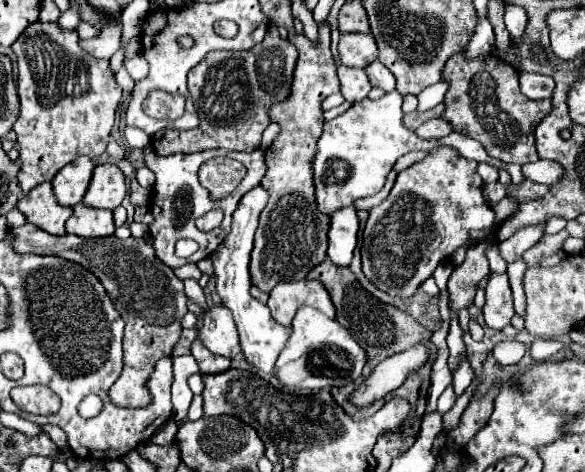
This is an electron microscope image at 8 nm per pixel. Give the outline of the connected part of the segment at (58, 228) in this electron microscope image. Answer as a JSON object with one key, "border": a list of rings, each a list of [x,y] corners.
{"border":[[[51,183],[37,185],[27,195],[23,195],[17,203],[17,209],[25,215],[27,223],[37,225],[51,235],[65,235],[65,221],[73,213],[71,207],[63,207],[55,201]]]}

